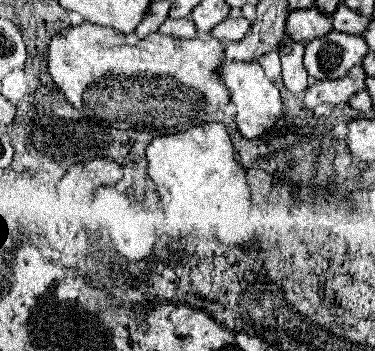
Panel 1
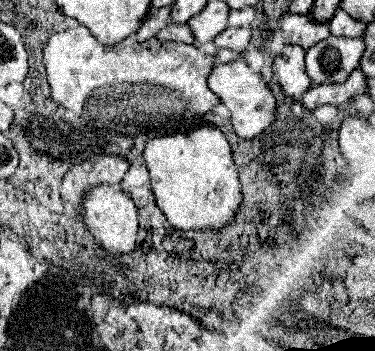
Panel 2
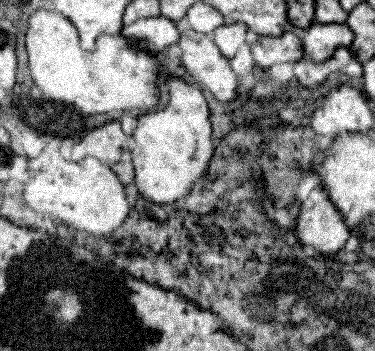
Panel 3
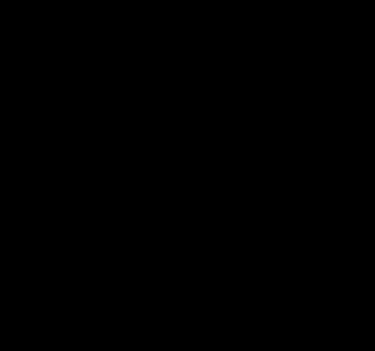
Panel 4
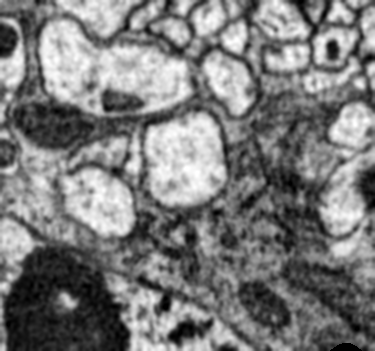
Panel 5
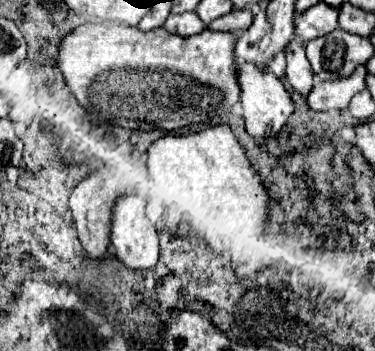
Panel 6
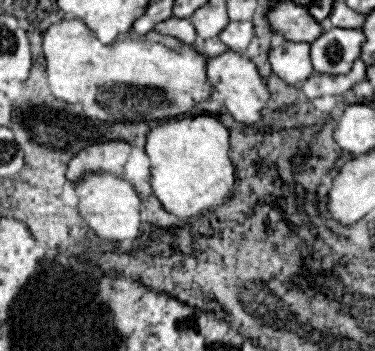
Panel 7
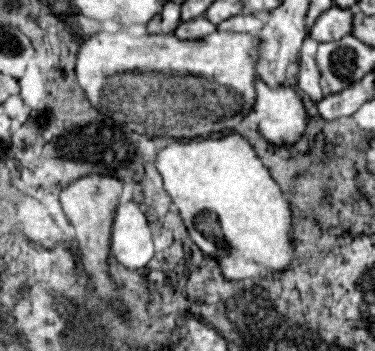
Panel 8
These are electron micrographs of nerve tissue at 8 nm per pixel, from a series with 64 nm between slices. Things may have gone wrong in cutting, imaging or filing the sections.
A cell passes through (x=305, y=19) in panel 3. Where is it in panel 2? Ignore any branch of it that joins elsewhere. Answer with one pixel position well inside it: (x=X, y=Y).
(x=326, y=5)

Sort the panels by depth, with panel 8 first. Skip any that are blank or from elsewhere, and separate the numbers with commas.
8, 6, 1, 2, 7, 5, 3

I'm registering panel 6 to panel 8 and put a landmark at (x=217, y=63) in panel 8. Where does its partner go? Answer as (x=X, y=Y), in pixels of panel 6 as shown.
(x=210, y=59)

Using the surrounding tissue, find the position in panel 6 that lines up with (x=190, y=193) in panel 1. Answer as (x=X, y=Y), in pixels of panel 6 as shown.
(x=189, y=191)

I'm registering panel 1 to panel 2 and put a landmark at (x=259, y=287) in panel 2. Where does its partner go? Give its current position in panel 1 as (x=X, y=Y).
(x=269, y=278)

